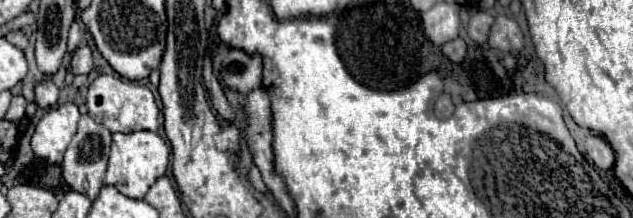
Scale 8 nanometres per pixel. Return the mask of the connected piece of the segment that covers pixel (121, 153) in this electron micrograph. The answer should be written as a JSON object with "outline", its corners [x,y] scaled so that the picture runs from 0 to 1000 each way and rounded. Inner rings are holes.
{"outline":[[[235,596],[210,615],[179,615],[166,844],[182,853],[191,890],[204,908],[223,917],[232,890],[232,872],[242,853],[242,835],[261,798],[264,752],[267,752],[267,679],[251,615]]]}

